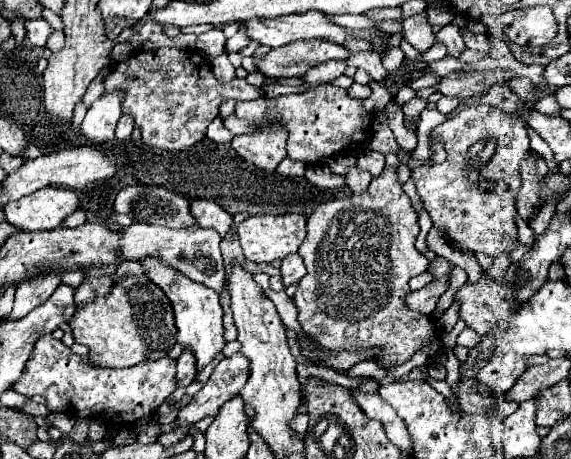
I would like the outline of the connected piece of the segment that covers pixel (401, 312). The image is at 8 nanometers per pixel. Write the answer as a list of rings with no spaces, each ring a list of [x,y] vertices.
[[[383,168],[363,194],[319,204],[307,220],[307,240],[299,248],[307,268],[293,296],[301,328],[323,348],[387,348],[391,360],[379,364],[385,370],[407,362],[437,336],[431,316],[419,316],[403,304],[413,272],[425,272],[429,264],[415,248],[417,234],[417,212],[403,192],[397,168]]]

